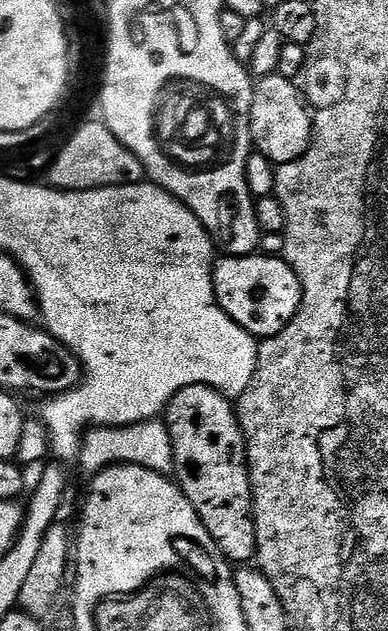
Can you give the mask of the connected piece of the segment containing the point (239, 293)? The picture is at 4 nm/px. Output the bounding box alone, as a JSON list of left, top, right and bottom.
[214,252,302,340]

